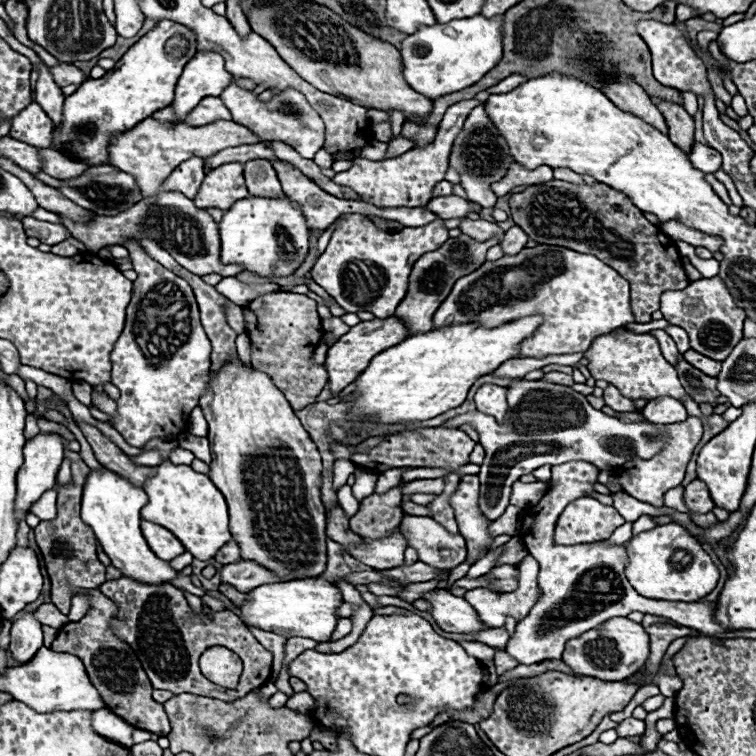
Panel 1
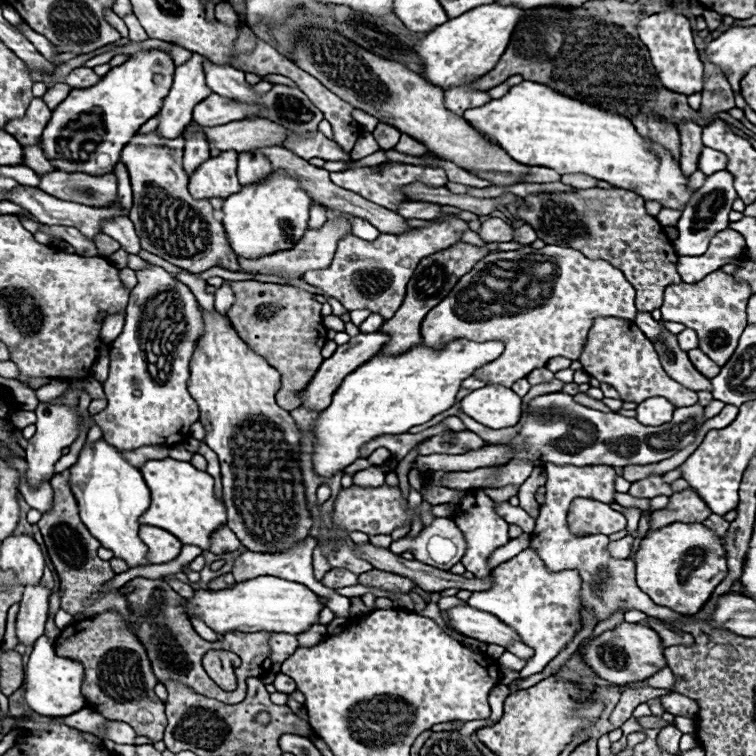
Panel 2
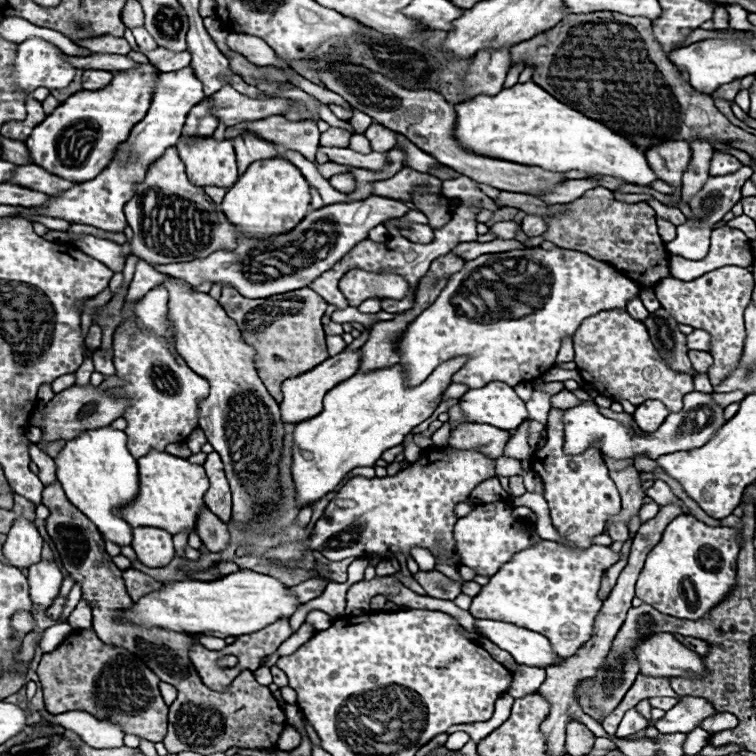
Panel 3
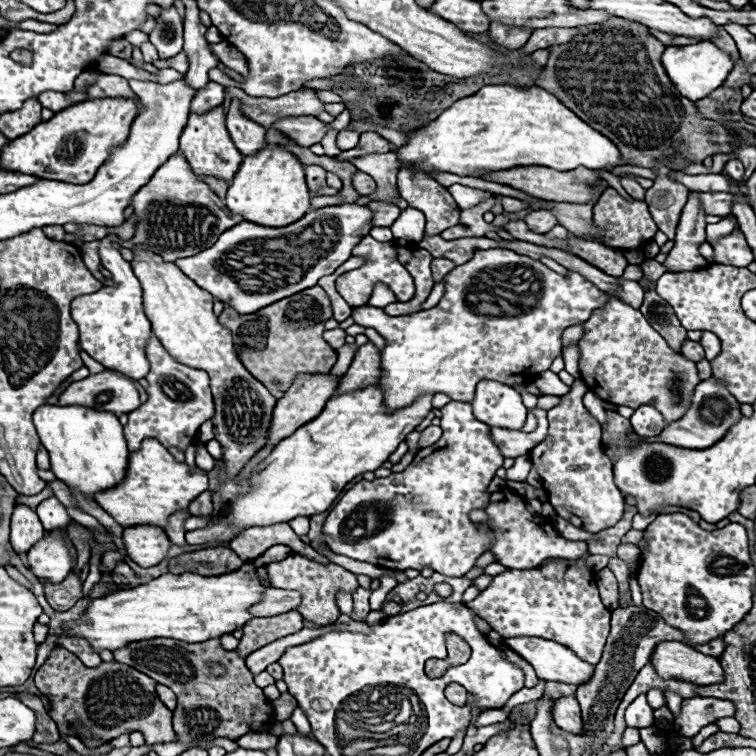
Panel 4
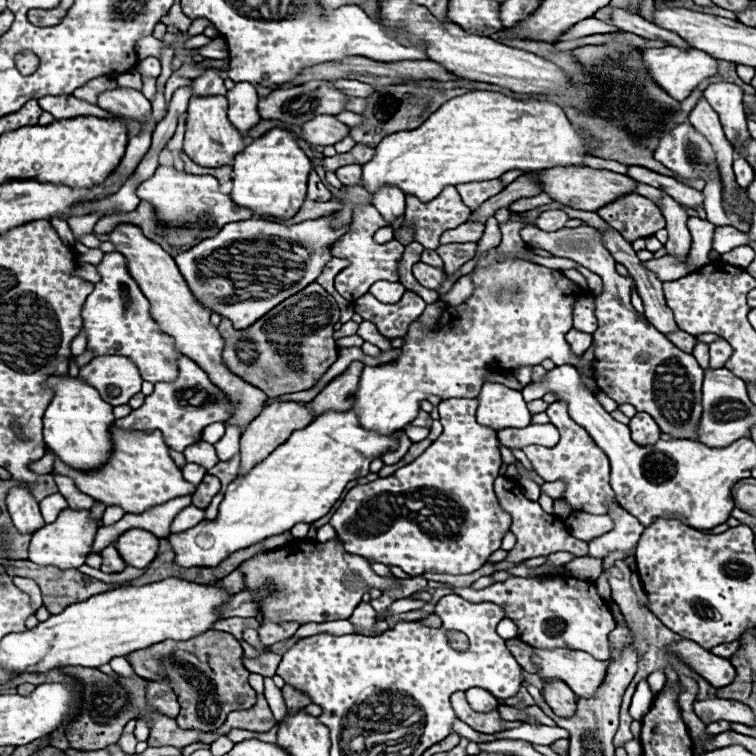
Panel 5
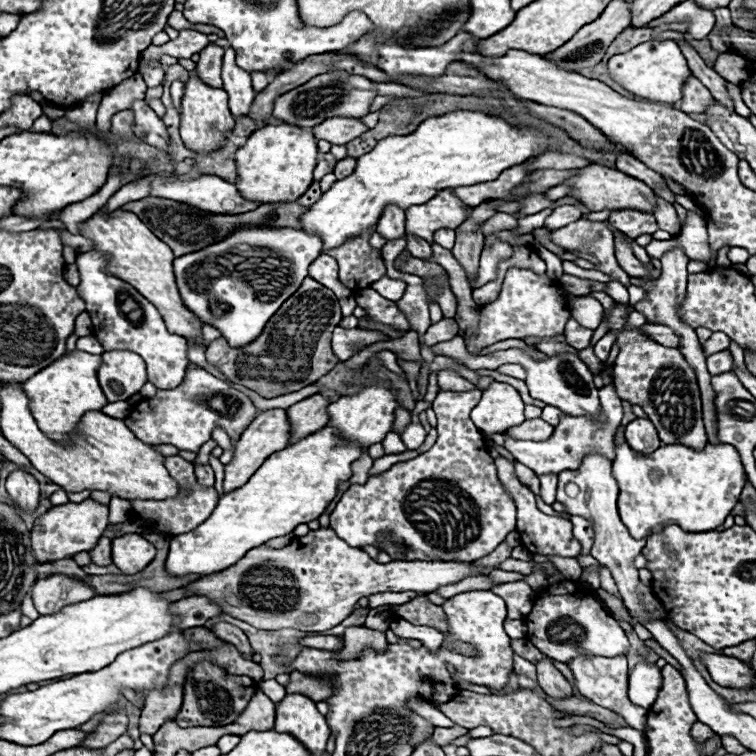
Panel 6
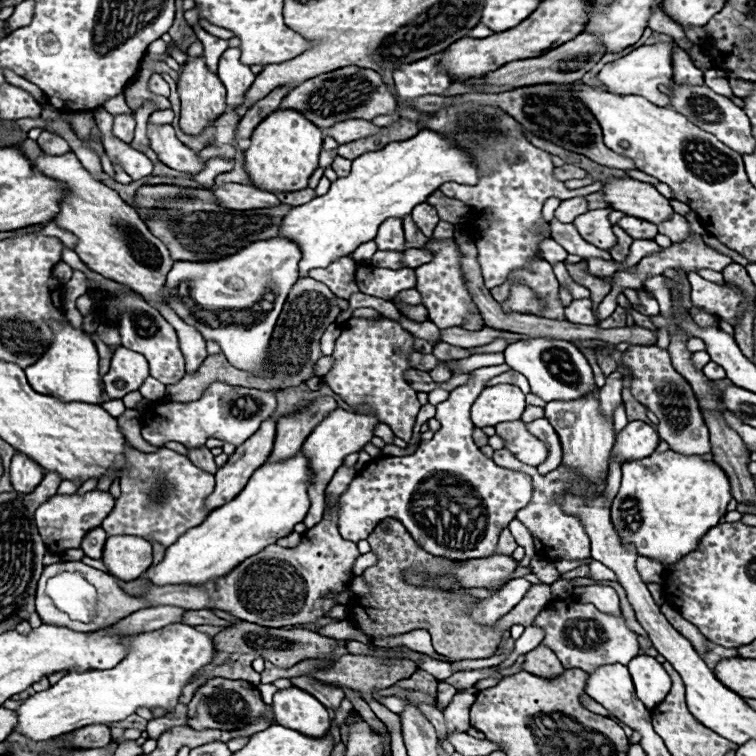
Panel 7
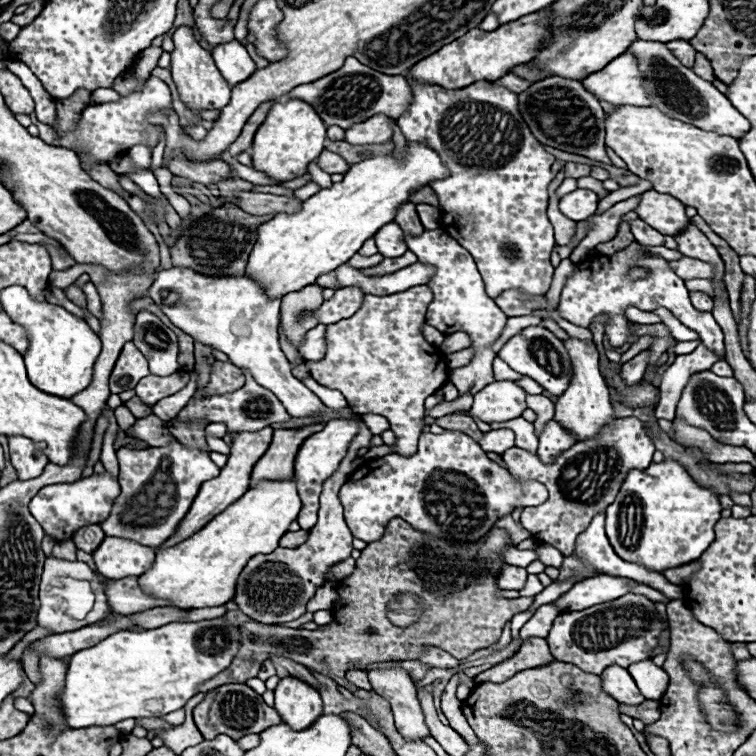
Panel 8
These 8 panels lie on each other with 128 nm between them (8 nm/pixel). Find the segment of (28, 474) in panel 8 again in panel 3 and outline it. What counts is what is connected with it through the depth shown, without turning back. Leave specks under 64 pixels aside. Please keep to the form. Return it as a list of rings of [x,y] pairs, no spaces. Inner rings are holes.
[[[24,516],[16,518],[2,552],[16,568],[28,568],[32,562],[38,562],[42,552],[42,536],[34,522]]]

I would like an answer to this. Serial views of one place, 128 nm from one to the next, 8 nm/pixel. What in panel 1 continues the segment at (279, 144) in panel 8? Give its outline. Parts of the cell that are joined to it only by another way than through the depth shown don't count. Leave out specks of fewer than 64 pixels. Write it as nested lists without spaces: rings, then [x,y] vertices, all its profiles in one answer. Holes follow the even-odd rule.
[[[248,196],[236,200],[220,220],[224,242],[224,262],[240,262],[248,272],[260,276],[290,276],[308,254],[308,226],[302,210],[288,196],[264,198]]]

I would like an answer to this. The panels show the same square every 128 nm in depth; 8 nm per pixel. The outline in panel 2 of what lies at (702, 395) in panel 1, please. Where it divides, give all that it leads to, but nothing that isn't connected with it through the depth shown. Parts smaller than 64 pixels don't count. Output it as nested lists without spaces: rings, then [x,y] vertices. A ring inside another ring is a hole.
[[[658,322],[662,328],[662,334],[658,340],[654,340],[654,348],[660,356],[662,368],[668,372],[670,378],[674,378],[676,382],[680,382],[682,386],[690,386],[692,390],[712,390],[710,380],[704,378],[688,360],[688,354],[684,350],[680,350],[678,342],[676,342],[676,334],[672,334],[664,322]]]

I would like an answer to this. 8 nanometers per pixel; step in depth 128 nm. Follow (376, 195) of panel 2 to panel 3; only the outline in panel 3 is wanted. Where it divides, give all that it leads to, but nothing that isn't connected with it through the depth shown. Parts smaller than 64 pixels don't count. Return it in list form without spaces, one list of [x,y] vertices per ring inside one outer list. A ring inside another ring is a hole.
[[[336,174],[336,176],[330,178],[330,184],[332,184],[336,190],[348,194],[348,192],[354,190],[354,176],[352,176],[352,174]]]

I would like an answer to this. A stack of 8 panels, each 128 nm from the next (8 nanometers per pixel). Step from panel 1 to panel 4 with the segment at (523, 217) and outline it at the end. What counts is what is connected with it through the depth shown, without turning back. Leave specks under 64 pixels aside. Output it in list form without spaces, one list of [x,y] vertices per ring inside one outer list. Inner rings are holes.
[[[608,188],[600,200],[594,204],[594,222],[596,226],[600,226],[606,234],[604,234],[604,244],[618,248],[618,250],[630,250],[630,248],[640,248],[644,246],[648,240],[652,240],[652,236],[658,232],[650,212],[648,212],[648,204],[640,202],[640,200],[624,200],[614,188]]]

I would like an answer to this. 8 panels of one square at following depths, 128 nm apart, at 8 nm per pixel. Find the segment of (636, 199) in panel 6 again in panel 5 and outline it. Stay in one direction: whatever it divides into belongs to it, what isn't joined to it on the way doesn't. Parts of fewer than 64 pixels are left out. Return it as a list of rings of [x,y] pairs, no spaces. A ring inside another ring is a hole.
[[[554,166],[538,172],[538,178],[544,186],[544,192],[548,192],[556,202],[562,202],[570,208],[576,210],[586,210],[586,212],[596,212],[602,206],[636,192],[636,180],[616,174],[610,170],[594,170],[588,166]]]

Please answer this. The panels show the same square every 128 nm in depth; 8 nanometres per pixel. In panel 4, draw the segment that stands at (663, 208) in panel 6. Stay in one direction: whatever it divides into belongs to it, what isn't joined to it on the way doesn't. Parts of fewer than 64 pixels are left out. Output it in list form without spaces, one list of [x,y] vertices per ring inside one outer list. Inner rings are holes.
[[[620,178],[620,184],[622,184],[622,188],[624,188],[632,198],[636,198],[636,200],[644,200],[646,190],[644,190],[636,180],[632,180],[632,178]]]

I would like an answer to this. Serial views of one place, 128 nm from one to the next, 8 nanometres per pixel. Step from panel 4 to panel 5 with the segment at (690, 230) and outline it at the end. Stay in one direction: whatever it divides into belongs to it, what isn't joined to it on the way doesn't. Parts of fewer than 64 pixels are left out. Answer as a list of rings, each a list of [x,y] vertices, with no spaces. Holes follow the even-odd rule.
[[[662,256],[658,260],[648,260],[648,262],[644,262],[644,266],[650,272],[654,272],[662,282],[678,280],[678,278],[682,278],[682,276],[688,274],[686,260],[684,262],[676,262],[676,258],[666,258],[666,256]]]

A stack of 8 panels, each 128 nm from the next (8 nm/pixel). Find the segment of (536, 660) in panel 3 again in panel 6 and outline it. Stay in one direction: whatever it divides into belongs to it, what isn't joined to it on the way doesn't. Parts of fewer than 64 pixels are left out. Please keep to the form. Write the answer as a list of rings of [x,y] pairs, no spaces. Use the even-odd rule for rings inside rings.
[[[580,656],[572,662],[568,662],[570,670],[574,672],[574,682],[576,682],[576,688],[586,696],[590,698],[594,704],[598,706],[604,706],[616,714],[620,714],[626,724],[634,730],[640,730],[642,734],[648,730],[646,726],[646,714],[648,710],[646,708],[640,708],[636,704],[630,702],[628,698],[628,664],[626,664],[626,658],[620,656],[620,658],[602,658],[602,656]]]

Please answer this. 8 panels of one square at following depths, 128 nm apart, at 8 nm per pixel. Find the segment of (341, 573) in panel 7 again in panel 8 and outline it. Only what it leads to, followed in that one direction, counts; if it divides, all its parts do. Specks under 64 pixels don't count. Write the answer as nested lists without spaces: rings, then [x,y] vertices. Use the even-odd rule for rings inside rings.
[[[350,410],[350,418],[358,422],[358,434],[352,438],[348,446],[348,454],[340,462],[338,470],[324,480],[322,484],[322,494],[320,494],[320,510],[318,510],[318,522],[314,528],[310,528],[308,540],[298,546],[298,548],[276,548],[272,554],[258,554],[252,558],[246,568],[242,570],[238,584],[236,584],[236,594],[232,602],[238,604],[238,608],[248,614],[250,618],[262,622],[262,624],[282,624],[300,618],[306,612],[308,600],[316,594],[316,588],[324,586],[324,576],[334,566],[336,562],[342,562],[350,556],[352,552],[352,534],[346,526],[346,520],[342,516],[342,506],[338,500],[338,490],[340,486],[348,480],[352,474],[352,462],[358,456],[360,448],[370,446],[370,430],[362,422],[360,414]],[[124,578],[124,580],[108,580],[104,584],[104,592],[108,598],[108,606],[114,614],[134,614],[148,608],[164,606],[164,602],[156,602],[148,598],[140,586],[138,578]]]

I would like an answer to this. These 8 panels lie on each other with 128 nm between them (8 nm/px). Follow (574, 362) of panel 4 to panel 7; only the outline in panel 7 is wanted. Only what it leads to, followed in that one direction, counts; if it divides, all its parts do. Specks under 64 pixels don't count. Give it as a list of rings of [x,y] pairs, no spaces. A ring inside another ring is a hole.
[[[580,298],[580,300],[572,300],[566,306],[566,320],[572,324],[586,324],[592,326],[594,324],[594,314],[590,310],[590,298]]]

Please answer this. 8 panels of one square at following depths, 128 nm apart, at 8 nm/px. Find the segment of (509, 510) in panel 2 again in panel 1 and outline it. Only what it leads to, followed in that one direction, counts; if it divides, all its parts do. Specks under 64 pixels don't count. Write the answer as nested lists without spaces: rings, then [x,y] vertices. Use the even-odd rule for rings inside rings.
[[[512,380],[508,386],[508,414],[504,418],[504,424],[498,424],[494,418],[470,418],[470,412],[466,414],[458,414],[450,420],[446,420],[442,424],[442,428],[454,428],[454,426],[462,426],[462,424],[472,424],[480,436],[480,444],[486,450],[486,458],[484,464],[480,466],[478,478],[480,478],[480,498],[478,498],[478,506],[480,512],[488,518],[488,520],[496,520],[504,514],[504,510],[508,508],[508,498],[510,498],[510,486],[524,474],[530,474],[532,470],[540,468],[540,466],[558,466],[558,464],[566,464],[566,462],[590,462],[600,470],[614,470],[618,466],[624,466],[626,462],[630,462],[632,458],[642,458],[648,460],[656,454],[660,454],[660,450],[664,448],[664,440],[660,430],[650,424],[650,422],[622,422],[614,416],[604,414],[602,410],[596,410],[588,404],[586,396],[582,396],[580,392],[572,390],[570,386],[558,386],[558,384],[548,384],[542,380],[536,382],[522,382],[522,380]],[[536,442],[542,442],[548,446],[548,450],[544,454],[534,454],[532,446]]]

